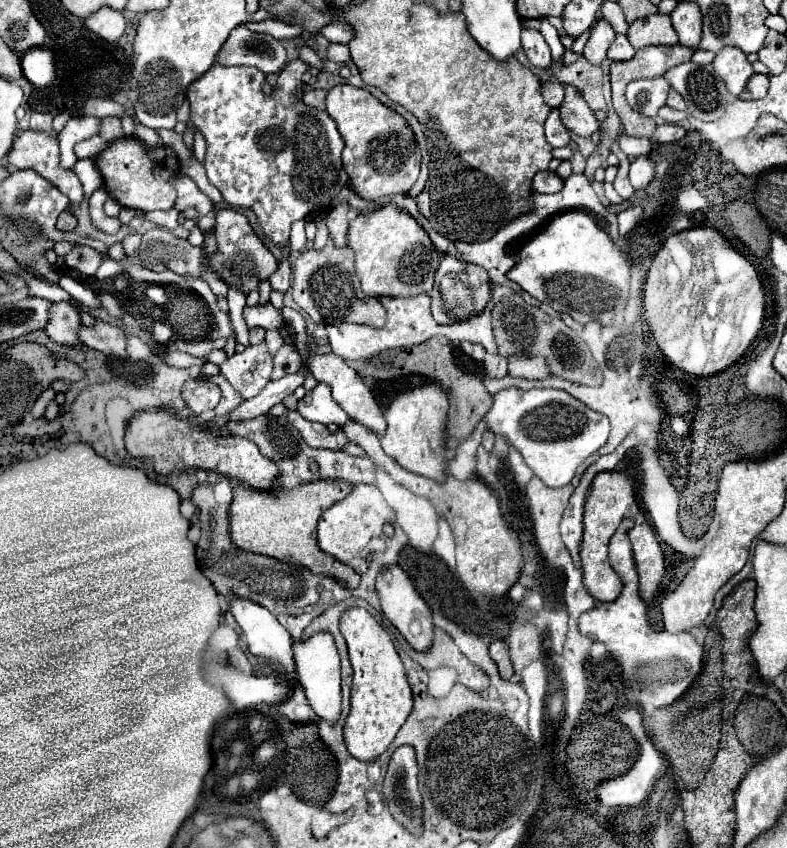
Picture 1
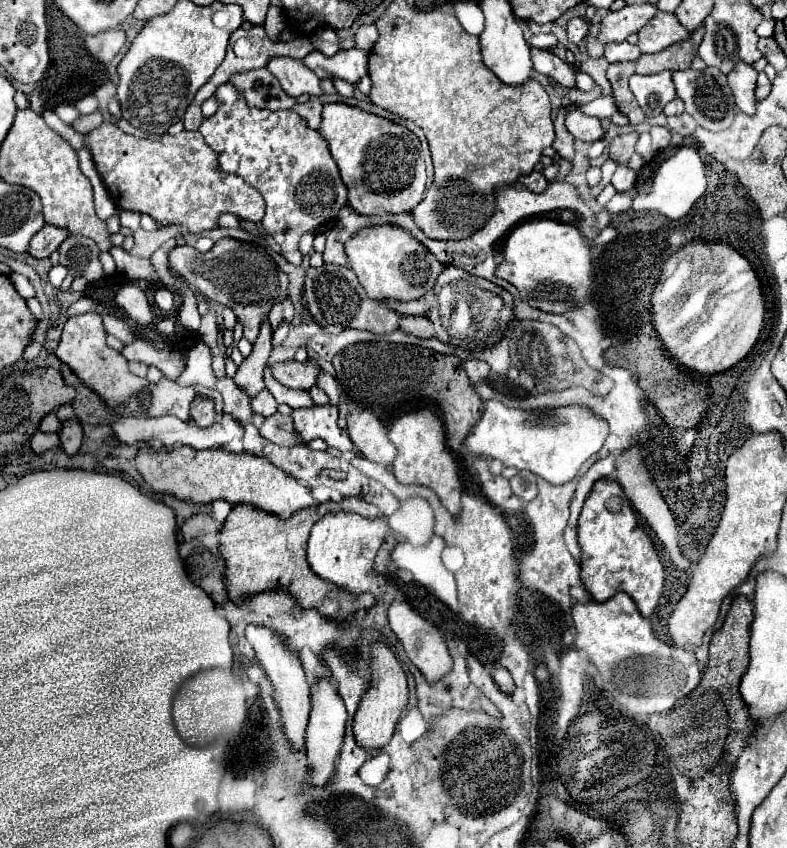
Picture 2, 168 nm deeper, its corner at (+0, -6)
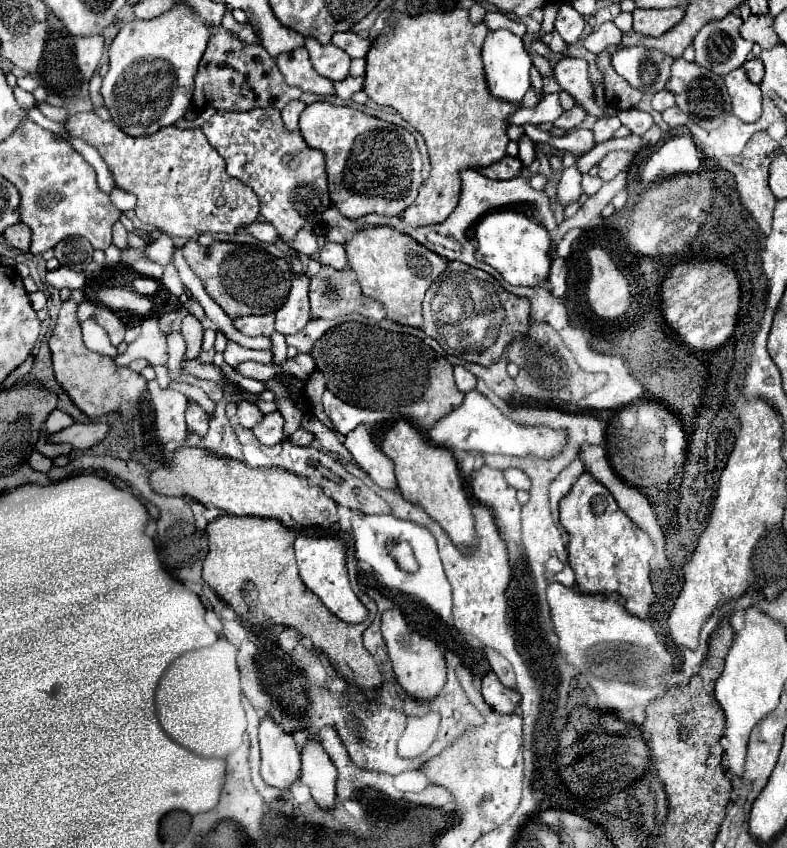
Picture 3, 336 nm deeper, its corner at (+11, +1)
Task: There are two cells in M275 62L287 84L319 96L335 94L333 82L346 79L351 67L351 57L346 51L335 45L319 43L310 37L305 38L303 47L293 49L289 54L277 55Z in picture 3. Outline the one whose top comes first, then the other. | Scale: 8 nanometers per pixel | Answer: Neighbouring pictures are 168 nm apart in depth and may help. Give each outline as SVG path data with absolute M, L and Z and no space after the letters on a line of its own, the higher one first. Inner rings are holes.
M307 37L303 45L309 53L314 70L334 81L343 81L349 75L351 57L335 45L322 44L317 39Z
M298 47L289 54L277 55L275 62L286 83L292 87L299 87L303 92L319 96L335 94L332 80L314 70L306 48Z

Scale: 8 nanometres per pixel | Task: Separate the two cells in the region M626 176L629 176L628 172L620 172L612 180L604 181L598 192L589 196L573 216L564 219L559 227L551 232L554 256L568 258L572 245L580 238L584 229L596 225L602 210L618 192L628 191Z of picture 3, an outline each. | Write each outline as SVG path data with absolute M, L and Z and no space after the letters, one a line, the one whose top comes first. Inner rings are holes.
M620 172L612 180L604 181L598 192L589 196L573 216L564 219L559 227L551 232L553 246L556 246L557 242L561 241L562 237L572 228L588 229L596 225L601 218L602 210L611 203L612 198L618 192L628 191L626 189L626 176L629 176L628 172Z
M578 227L572 228L570 231L568 231L568 233L562 237L562 240L557 242L557 245L554 246L554 256L567 259L572 250L572 245L580 238L583 231L584 229Z

